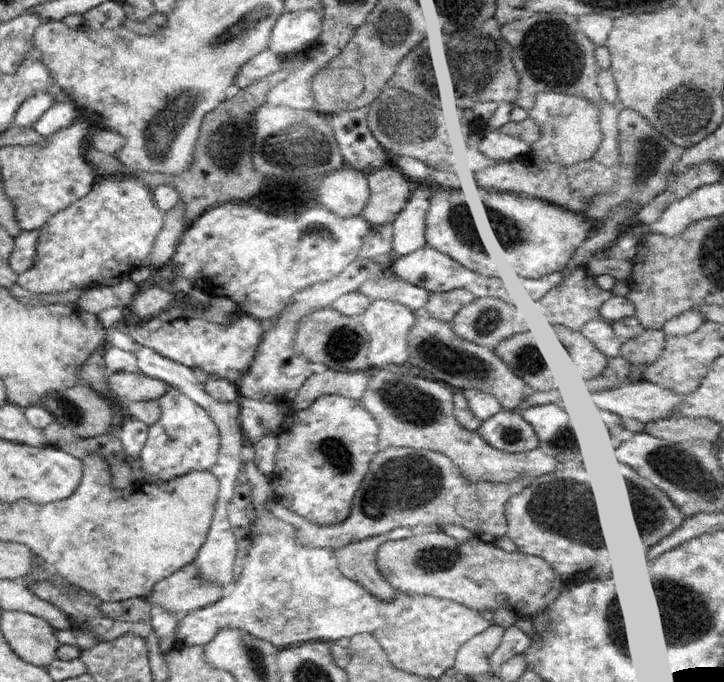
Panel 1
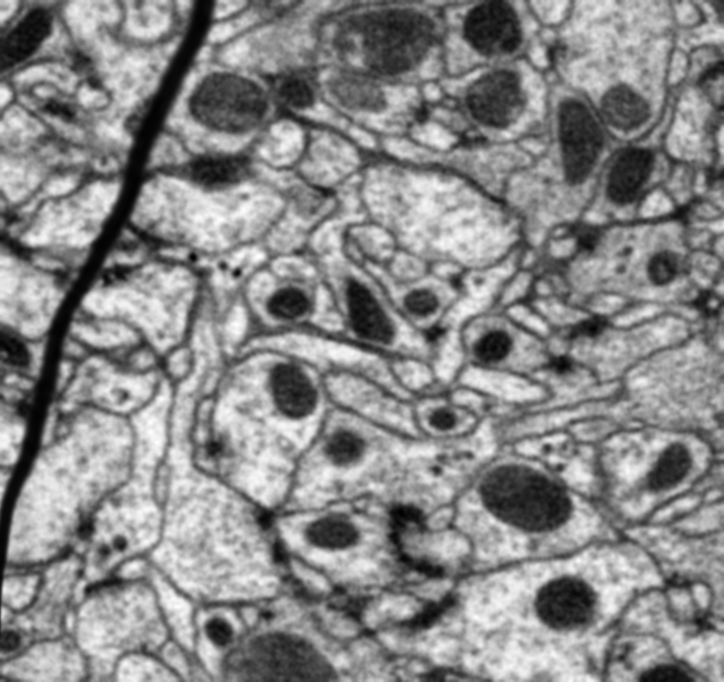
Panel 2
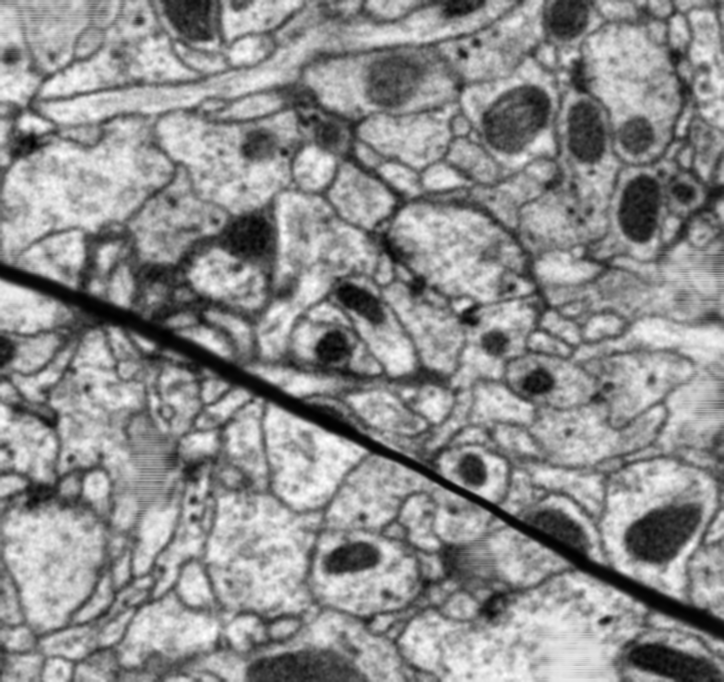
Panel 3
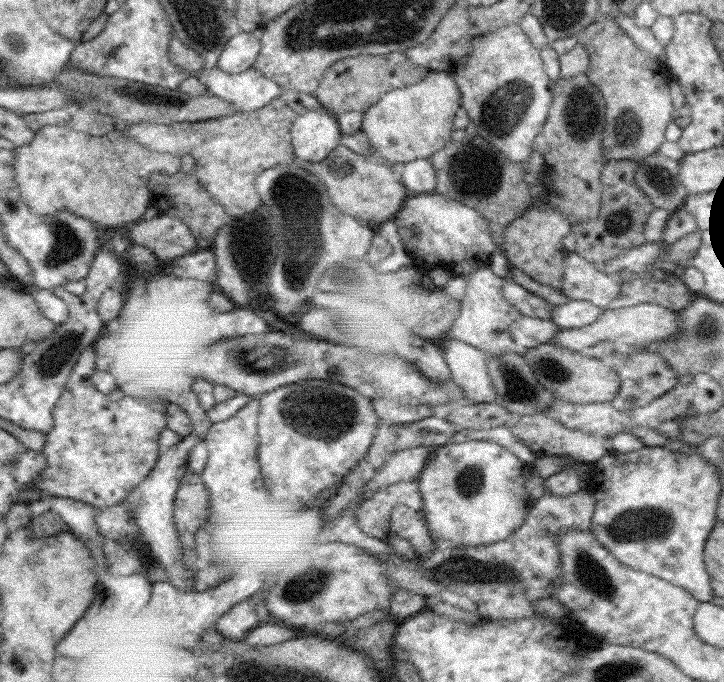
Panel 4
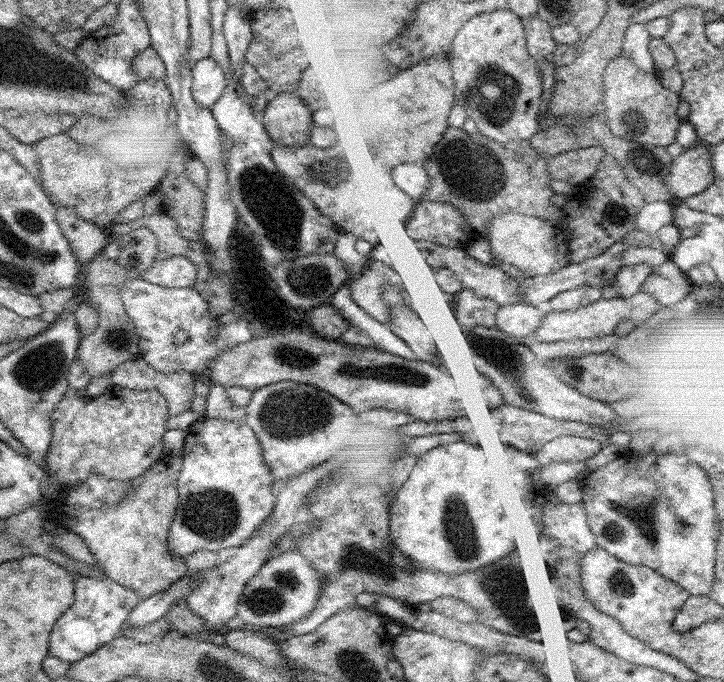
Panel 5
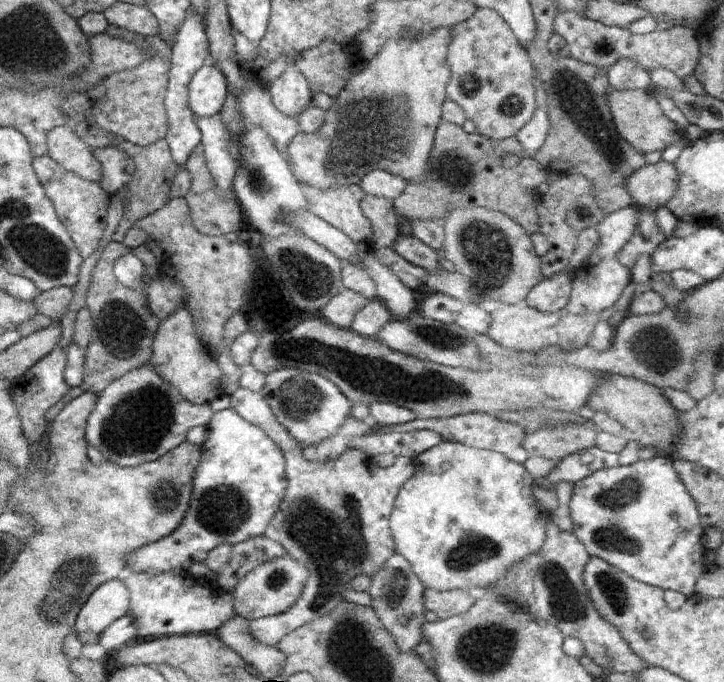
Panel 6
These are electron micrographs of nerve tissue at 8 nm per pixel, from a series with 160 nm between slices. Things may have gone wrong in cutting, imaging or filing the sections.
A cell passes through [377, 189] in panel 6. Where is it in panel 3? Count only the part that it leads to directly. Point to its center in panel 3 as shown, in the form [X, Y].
[442, 177]

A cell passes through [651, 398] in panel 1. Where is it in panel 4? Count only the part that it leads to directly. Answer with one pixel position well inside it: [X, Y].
[468, 366]

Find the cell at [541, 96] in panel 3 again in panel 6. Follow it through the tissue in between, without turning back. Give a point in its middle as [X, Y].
[492, 76]

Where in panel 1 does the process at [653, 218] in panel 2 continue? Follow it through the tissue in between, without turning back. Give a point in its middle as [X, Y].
[716, 200]

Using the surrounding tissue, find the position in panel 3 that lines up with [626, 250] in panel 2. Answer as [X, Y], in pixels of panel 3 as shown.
[650, 273]

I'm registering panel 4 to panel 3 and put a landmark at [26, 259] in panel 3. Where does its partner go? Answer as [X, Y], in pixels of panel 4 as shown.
[34, 241]

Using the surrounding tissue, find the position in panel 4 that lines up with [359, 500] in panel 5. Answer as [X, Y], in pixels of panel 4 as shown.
[371, 495]

